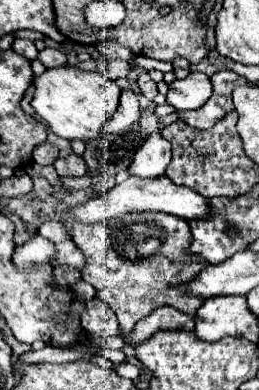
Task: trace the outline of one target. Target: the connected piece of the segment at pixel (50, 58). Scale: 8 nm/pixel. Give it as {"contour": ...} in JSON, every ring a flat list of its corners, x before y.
{"contour":[[44,48,38,54,38,60,46,66,46,68,60,68,66,64,66,54,62,50,54,50,54,48]]}

